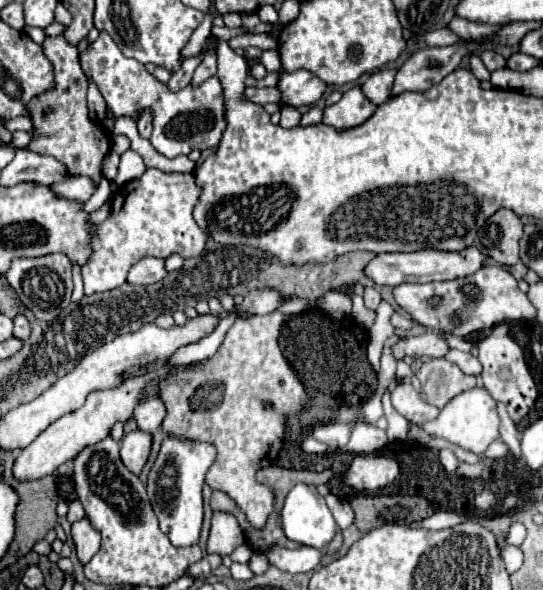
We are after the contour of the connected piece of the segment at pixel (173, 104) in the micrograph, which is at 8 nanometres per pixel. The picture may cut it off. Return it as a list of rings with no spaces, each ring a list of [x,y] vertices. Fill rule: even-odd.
[[[101,32],[99,38],[81,54],[81,68],[89,74],[99,86],[107,108],[111,108],[113,116],[131,116],[135,118],[139,110],[145,106],[153,108],[153,134],[151,144],[157,152],[167,158],[175,158],[181,154],[189,154],[193,148],[205,150],[219,144],[225,128],[223,118],[223,102],[221,102],[221,84],[217,76],[205,80],[199,88],[183,88],[179,92],[169,92],[155,80],[143,64],[123,56],[117,44],[111,40],[107,32]]]

